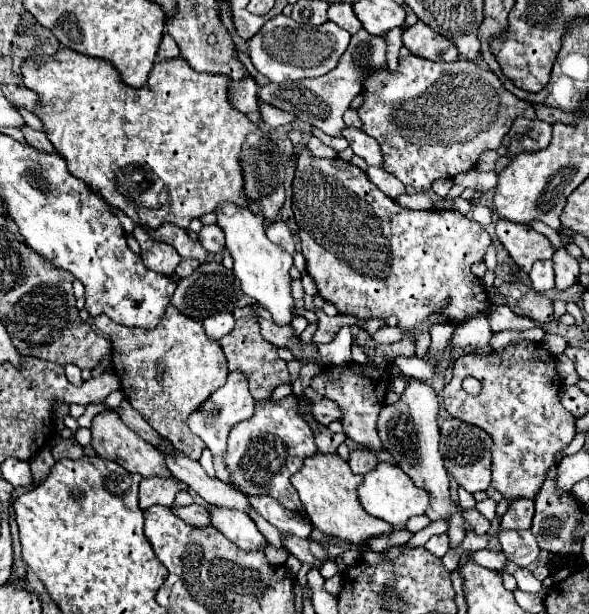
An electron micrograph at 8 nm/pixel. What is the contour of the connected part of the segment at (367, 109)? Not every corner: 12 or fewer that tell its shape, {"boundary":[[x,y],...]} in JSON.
{"boundary":[[471,60],[363,82],[383,170],[419,192],[535,118]]}

